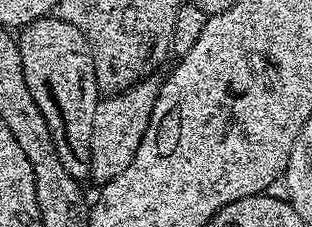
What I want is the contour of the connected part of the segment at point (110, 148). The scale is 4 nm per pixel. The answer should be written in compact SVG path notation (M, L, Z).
M150 78L138 79L124 92L106 95L98 99L95 118L91 122L91 170L90 177L98 185L113 180L127 166L131 166L131 158L135 158L135 150L139 150L139 142L143 142L143 134L147 130L147 122L151 122L151 110L157 101L158 81Z

